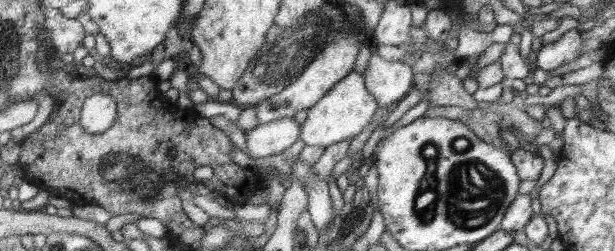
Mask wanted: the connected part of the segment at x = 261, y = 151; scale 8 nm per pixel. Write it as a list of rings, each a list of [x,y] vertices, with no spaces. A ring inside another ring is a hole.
[[[294,117],[259,124],[245,134],[247,156],[258,160],[283,153],[300,141],[300,126]]]

